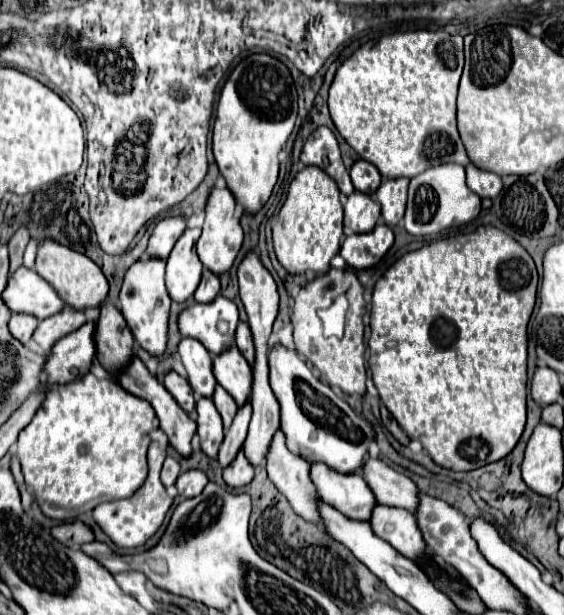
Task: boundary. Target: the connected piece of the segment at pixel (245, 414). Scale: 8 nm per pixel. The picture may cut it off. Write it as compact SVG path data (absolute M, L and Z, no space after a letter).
M246 400L246 406L240 406L236 416L234 416L234 422L232 426L228 428L226 436L224 436L224 442L220 446L220 452L218 452L218 460L222 464L222 468L226 468L236 452L242 448L244 440L246 440L246 432L248 432L248 422L250 422L250 416L252 416L252 406L250 406L250 400Z

